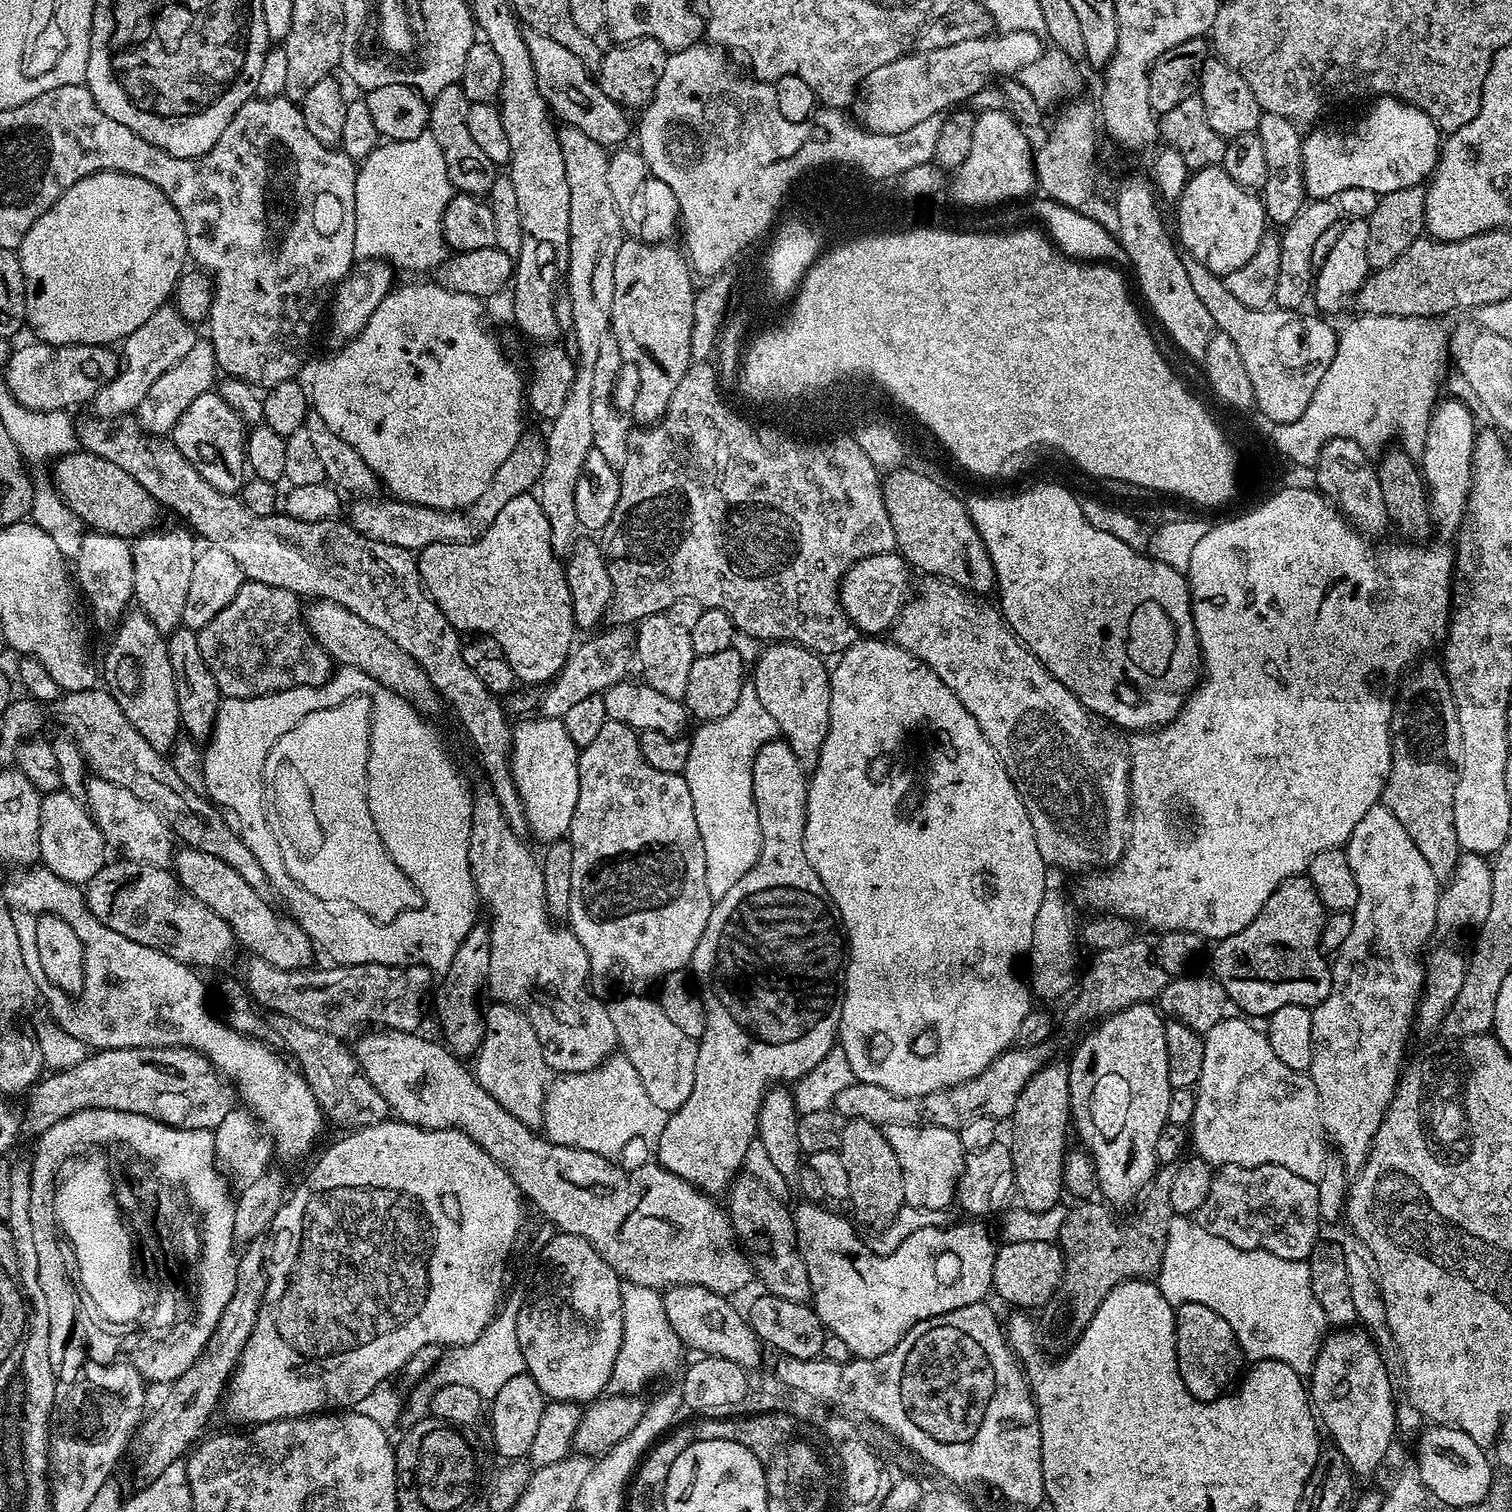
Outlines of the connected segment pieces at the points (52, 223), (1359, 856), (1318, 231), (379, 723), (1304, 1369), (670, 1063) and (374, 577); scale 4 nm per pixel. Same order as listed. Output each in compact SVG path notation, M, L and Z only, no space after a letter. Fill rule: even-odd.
M95 172L70 186L26 230L18 249L26 286L27 323L45 344L103 344L123 342L154 310L169 303L176 283L189 263L188 235L178 210L146 178L121 172Z
M1382 802L1368 810L1365 817L1362 818L1362 822L1358 822L1358 826L1354 826L1346 845L1346 853L1350 870L1358 884L1358 902L1352 912L1350 934L1346 937L1346 942L1342 942L1342 946L1336 949L1334 953L1336 961L1333 959L1330 964L1332 969L1330 994L1326 994L1326 998L1312 1009L1314 1058L1312 1059L1310 1075L1318 1090L1318 1102L1320 1103L1325 1137L1330 1141L1334 1151L1342 1158L1345 1170L1349 1174L1355 1174L1362 1170L1362 1166L1368 1160L1368 1151L1372 1148L1372 1140L1376 1136L1378 1126L1384 1120L1384 1114L1388 1111L1388 1105L1391 1104L1392 1096L1396 1093L1396 1085L1400 1083L1402 1069L1406 1064L1404 1051L1408 1048L1408 1035L1410 1037L1413 1035L1416 1007L1420 1004L1420 994L1424 991L1424 961L1422 957L1436 925L1436 907L1442 888L1437 881L1434 870L1430 870L1429 864L1426 863L1426 858L1422 858L1418 846L1414 846L1410 834L1406 834L1406 830L1402 830L1402 822L1398 822L1398 818L1394 818L1394 814L1390 814L1390 810Z
M1309 199L1304 208L1296 217L1294 222L1283 225L1279 233L1280 259L1278 261L1278 286L1274 286L1274 304L1277 308L1290 308L1293 310L1303 309L1304 303L1309 303L1314 292L1314 271L1311 268L1314 242L1318 241L1322 233L1333 226L1341 223L1342 213L1340 211L1339 199L1314 200Z
M343 666L337 667L333 671L332 677L318 686L298 686L290 690L282 690L274 694L266 694L258 698L246 698L239 700L238 698L224 698L221 699L218 706L216 722L213 726L210 739L207 741L206 747L203 749L204 753L204 777L206 778L206 786L204 792L207 799L211 800L213 804L219 806L221 809L233 812L234 815L240 819L238 823L238 831L240 837L246 842L246 846L250 846L254 858L258 858L258 866L262 866L262 870L266 874L269 885L272 890L288 903L287 911L290 913L291 919L296 921L296 925L304 931L304 933L311 938L313 945L317 949L320 948L329 956L331 963L336 966L343 966L345 964L381 964L382 966L398 966L399 968L406 968L410 964L420 964L423 968L430 969L434 974L442 974L450 966L450 962L454 962L454 954L458 952L459 946L466 938L466 934L470 932L473 925L476 923L478 916L474 914L474 906L476 907L476 888L473 885L473 875L470 874L469 866L469 840L470 840L470 814L472 813L472 797L474 795L473 789L468 789L468 780L462 773L456 769L454 761L448 757L448 752L444 749L444 744L440 741L440 736L427 724L425 717L417 712L416 708L408 700L404 700L398 694L391 692L389 688L384 688L378 682L374 682L370 678L370 674L362 674L357 668L345 668ZM351 696L369 696L372 700L372 742L371 747L376 748L393 748L396 752L376 752L376 750L369 751L368 754L368 805L370 806L370 818L374 818L374 826L382 839L385 850L393 858L395 865L412 882L415 888L419 891L420 896L424 897L424 904L418 909L412 909L394 918L390 923L379 924L376 920L371 920L366 914L362 914L357 908L345 907L343 910L337 910L335 907L329 906L329 903L320 898L314 898L314 894L310 894L310 890L298 885L294 878L290 877L290 872L286 870L286 864L282 859L282 850L278 845L278 838L274 838L274 830L268 832L270 822L264 822L268 819L268 812L266 809L260 812L260 804L264 801L264 767L266 766L266 758L270 754L270 750L274 746L274 742L278 742L278 738L282 738L282 734L286 734L290 730L294 730L294 726L298 726L298 722L302 722L302 718L306 718L306 714L310 714L314 710L326 710L330 706L338 706L346 698Z
M1173 1215L1170 1230L1166 1234L1166 1250L1162 1256L1158 1283L1166 1302L1174 1306L1198 1302L1210 1306L1214 1314L1222 1314L1236 1331L1240 1349L1249 1361L1277 1360L1286 1362L1298 1375L1307 1377L1320 1353L1326 1335L1326 1321L1318 1298L1314 1298L1314 1286L1310 1286L1310 1270L1307 1260L1278 1258L1278 1254L1264 1252L1260 1248L1239 1248L1214 1234L1202 1230L1195 1219Z
M620 994L617 1000L609 999L607 1006L619 1051L638 1070L647 1095L659 1109L669 1114L677 1112L690 1098L690 1090L694 1090L697 1041L686 1038L666 1018L659 999L652 997L651 1000L648 994Z
M128 422L113 423L116 425L113 426L112 432L107 432L100 424L86 425L78 436L79 447L85 452L93 452L98 458L106 458L106 462L114 462L114 466L122 466L122 470L126 470L130 478L137 480L156 499L157 505L164 507L165 504L166 507L173 508L182 519L188 520L184 521L187 527L205 545L226 550L226 554L230 554L230 558L238 562L247 579L262 582L266 586L290 590L301 598L329 600L336 602L338 606L346 606L350 614L358 614L362 622L370 622L370 626L382 630L386 638L398 642L398 646L402 646L402 650L406 650L406 654L410 654L410 658L414 658L414 662L422 666L426 678L430 678L432 689L441 701L456 711L469 742L476 747L476 752L480 755L480 768L488 775L488 780L492 783L489 784L490 790L494 798L498 798L498 806L502 806L510 826L517 830L527 829L522 798L512 777L510 745L513 727L508 724L509 713L503 703L488 692L486 686L482 686L482 678L478 678L475 667L464 661L464 652L460 649L461 633L457 632L456 627L446 618L446 614L438 610L438 606L424 591L417 557L405 548L390 546L386 542L374 542L374 538L358 534L358 530L354 530L351 524L340 518L322 522L302 522L293 516L283 514L259 517L247 509L239 495L214 490L214 486L210 486L206 478L202 478L196 465L191 464L188 457L178 451L171 439L157 438L145 432L139 423L124 423Z

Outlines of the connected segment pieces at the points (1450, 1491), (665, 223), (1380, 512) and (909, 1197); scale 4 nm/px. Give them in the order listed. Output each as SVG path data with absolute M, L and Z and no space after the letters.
M1438 1424L1425 1427L1419 1433L1418 1439L1420 1441L1416 1444L1414 1468L1420 1473L1420 1481L1424 1483L1425 1489L1431 1495L1433 1492L1442 1503L1460 1510L1466 1510L1488 1499L1493 1491L1494 1464L1489 1453L1482 1451L1478 1442L1470 1438L1470 1434L1466 1434L1461 1428L1450 1428L1447 1424Z
M621 147L609 155L606 182L610 182L610 194L614 197L614 206L625 233L634 240L659 244L662 238L672 238L668 236L675 232L677 235L680 218L678 198L674 198L674 190L670 190L670 186L666 186L650 166L646 166L646 158L642 158L639 150L628 147Z
M1334 438L1322 446L1320 457L1314 467L1316 473L1315 487L1321 496L1328 499L1329 504L1335 506L1340 515L1365 537L1380 536L1387 528L1390 528L1390 521L1386 514L1386 501L1382 499L1382 486L1378 486L1378 474L1373 457L1365 452L1364 448L1352 442L1349 438Z
M890 1125L884 1129L890 1150L898 1154L898 1166L902 1166L904 1202L910 1208L941 1210L956 1198L956 1183L964 1169L965 1151L959 1131L942 1129L938 1126L920 1127Z

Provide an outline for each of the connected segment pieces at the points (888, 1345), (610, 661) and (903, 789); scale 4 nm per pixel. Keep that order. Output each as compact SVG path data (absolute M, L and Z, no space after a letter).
M800 1202L800 1205L795 1205L794 1211L792 1213L792 1217L794 1218L794 1226L796 1227L796 1245L798 1246L798 1250L802 1254L802 1258L806 1262L806 1274L810 1274L810 1286L812 1287L812 1299L810 1301L813 1308L816 1309L816 1313L818 1314L818 1318L824 1323L825 1329L831 1335L837 1336L838 1338L842 1338L842 1342L846 1342L846 1346L850 1346L850 1350L852 1351L853 1357L869 1360L870 1358L874 1358L875 1356L881 1356L882 1354L886 1354L887 1352L892 1352L894 1350L894 1346L898 1346L898 1342L908 1333L915 1324L918 1322L926 1322L930 1318L934 1318L935 1316L941 1316L942 1314L946 1314L950 1310L958 1310L962 1306L970 1306L971 1304L979 1304L981 1301L985 1299L984 1295L989 1295L992 1292L992 1274L994 1272L994 1258L996 1257L996 1249L998 1247L997 1241L992 1241L992 1236L987 1232L986 1229L983 1228L983 1223L980 1222L970 1222L972 1224L968 1226L956 1226L954 1228L940 1228L941 1226L933 1226L931 1228L919 1228L918 1230L914 1230L914 1234L910 1234L910 1238L906 1238L906 1242L902 1242L902 1246L898 1246L898 1250L894 1250L893 1252L885 1252L883 1254L873 1250L871 1247L868 1248L864 1245L864 1240L862 1237L856 1233L856 1228L851 1224L850 1221L847 1220L844 1216L839 1216L836 1212L831 1212L830 1209L826 1208L823 1203L809 1203L809 1202Z
M615 625L609 629L573 647L562 670L547 685L546 692L541 693L538 708L545 719L561 719L580 699L602 694L610 685L627 677L627 671L631 664L633 667L635 659L635 631L625 625Z
M888 638L861 639L859 642L853 644L851 648L847 648L846 651L840 653L835 664L830 672L832 682L832 689L830 690L830 726L826 734L826 742L820 751L820 758L816 763L816 767L811 769L811 779L808 781L804 849L806 850L806 858L814 870L814 874L818 874L822 886L826 886L830 898L836 904L836 909L840 911L840 920L844 924L844 931L846 933L847 964L844 974L844 1001L842 1002L838 1046L846 1054L846 1062L850 1062L852 1075L859 1083L877 1084L878 1086L882 1086L882 1090L890 1090L894 1095L930 1094L931 1091L941 1091L944 1088L954 1087L956 1084L974 1079L975 1076L982 1074L999 1055L1015 1045L1018 1028L1030 1011L1030 1005L1033 1003L1034 997L1027 983L1019 984L1016 981L1016 976L1012 973L1012 963L1019 956L1021 959L1027 953L1028 947L1032 945L1034 918L1038 915L1038 906L1042 906L1042 898L1050 887L1050 881L1048 881L1047 874L1044 873L1046 865L1042 854L1038 850L1038 842L1034 838L1034 826L1030 822L1030 814L1026 814L1026 806L1022 802L1022 798L1018 794L1014 782L1010 782L1010 774L1006 774L1006 766L1002 766L1002 762L998 758L994 746L990 746L986 734L982 734L978 722L974 722L974 714L970 714L970 710L966 710L966 706L962 706L958 694L954 694L954 690L950 690L950 686L946 686L946 682L942 682L942 678L938 678L938 674L934 674L934 670L926 667L917 656L910 654L904 648L899 648L896 643Z

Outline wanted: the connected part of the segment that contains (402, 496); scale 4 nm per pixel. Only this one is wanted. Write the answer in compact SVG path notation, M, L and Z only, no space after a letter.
M439 282L432 284L404 284L393 287L374 314L370 314L370 322L351 340L343 345L341 352L333 354L329 360L324 360L316 368L312 376L312 388L310 384L310 404L316 413L322 418L322 422L342 442L350 442L358 454L374 470L377 481L389 488L391 495L398 500L405 500L407 504L421 504L430 508L437 508L443 512L455 512L462 508L470 507L478 502L479 496L486 491L486 486L498 474L498 466L510 458L514 446L518 446L522 435L520 429L520 404L522 408L522 380L516 373L511 362L504 357L500 344L488 333L484 325L484 308L481 297L471 296L465 292L452 292L449 288L443 288Z

